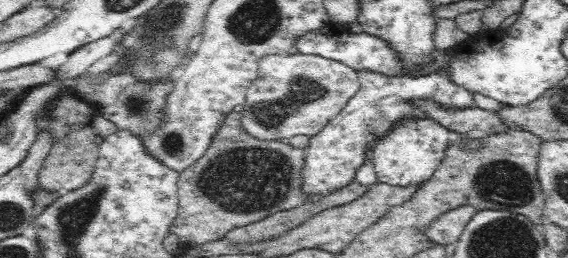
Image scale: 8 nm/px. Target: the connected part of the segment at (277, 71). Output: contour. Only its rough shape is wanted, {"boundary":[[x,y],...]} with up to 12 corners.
{"boundary":[[315,54],[257,60],[239,124],[261,141],[315,136],[360,88]]}

